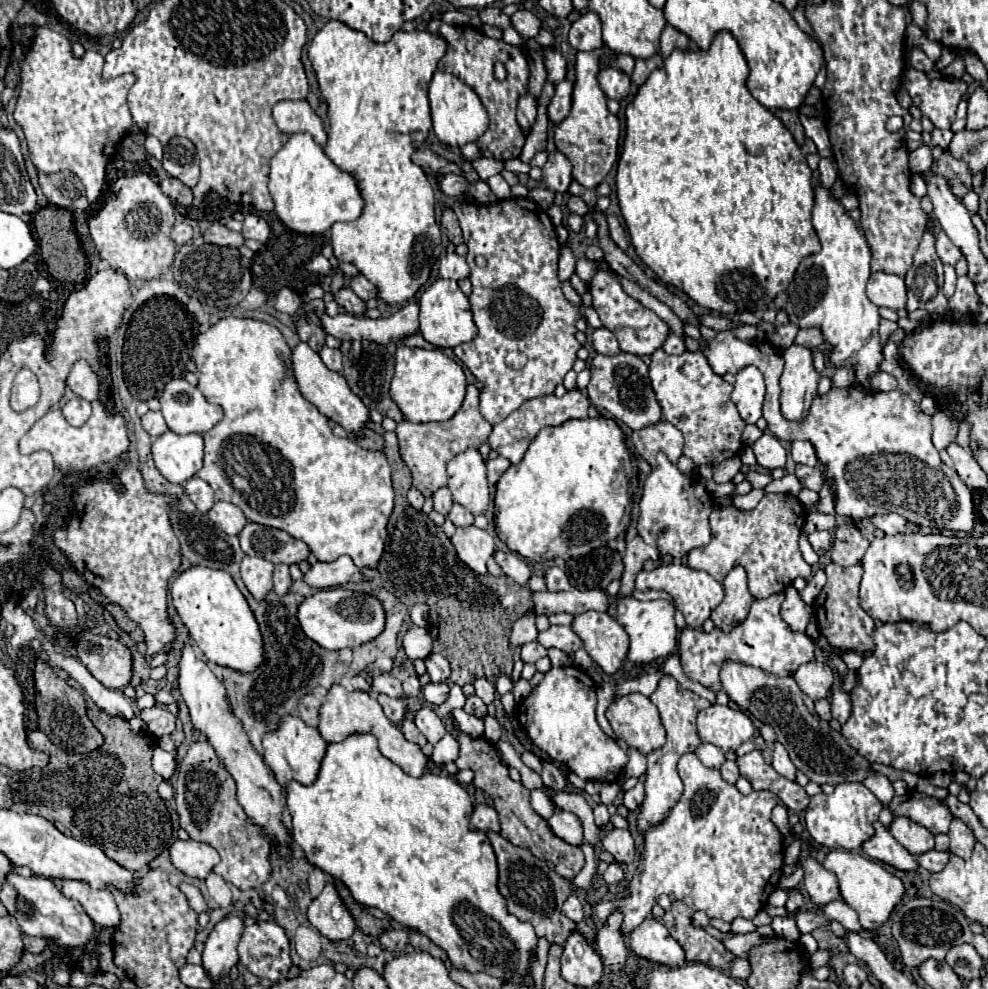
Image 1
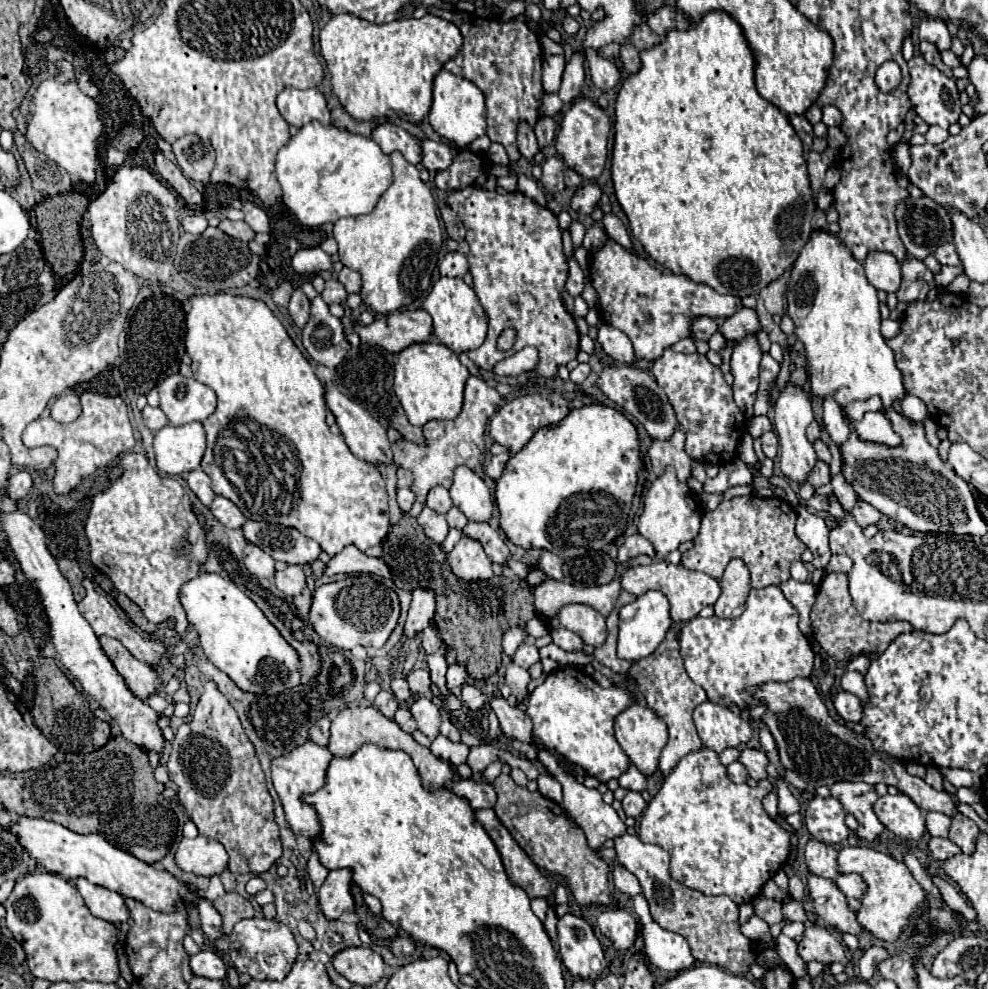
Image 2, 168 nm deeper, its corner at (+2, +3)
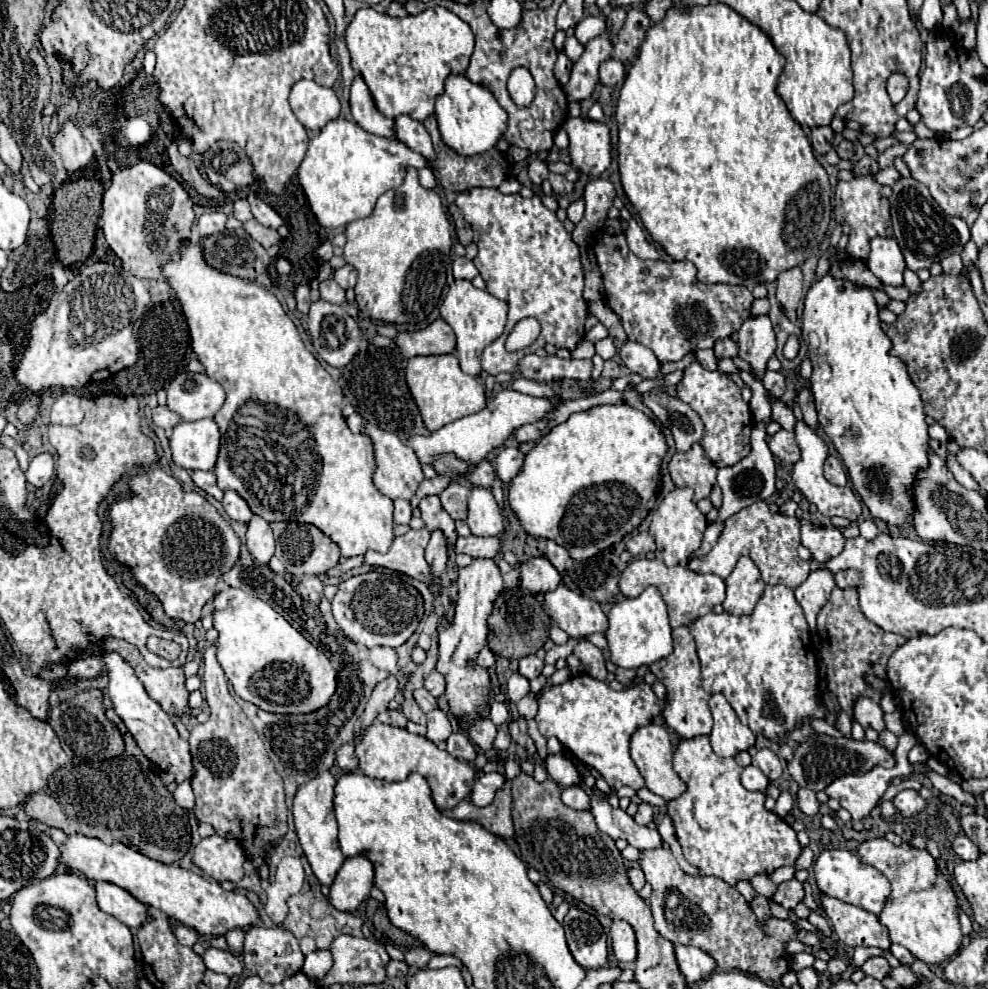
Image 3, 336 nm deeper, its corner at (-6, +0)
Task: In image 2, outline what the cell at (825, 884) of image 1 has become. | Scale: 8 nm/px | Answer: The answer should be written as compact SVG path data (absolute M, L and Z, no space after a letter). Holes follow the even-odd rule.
M808 875L808 893L814 903L816 915L824 919L830 929L852 935L862 933L862 927L856 921L856 911L848 907L844 893L834 885L834 881Z

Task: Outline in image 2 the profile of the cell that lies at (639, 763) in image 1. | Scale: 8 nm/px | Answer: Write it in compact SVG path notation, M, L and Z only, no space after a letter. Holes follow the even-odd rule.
M630 765L630 769L618 779L618 785L624 787L624 789L628 789L628 791L642 793L646 789L646 777L634 765Z

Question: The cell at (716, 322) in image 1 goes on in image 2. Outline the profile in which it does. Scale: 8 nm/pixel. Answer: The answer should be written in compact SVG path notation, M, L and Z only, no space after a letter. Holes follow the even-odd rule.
M742 307L738 313L724 319L724 323L720 325L720 333L728 341L738 341L748 333L756 333L759 329L760 322L756 309L748 309L748 307Z

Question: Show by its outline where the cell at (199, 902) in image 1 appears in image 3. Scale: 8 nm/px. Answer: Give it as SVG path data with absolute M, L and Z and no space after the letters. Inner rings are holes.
M232 928L232 930L228 930L228 932L224 934L224 938L226 938L230 950L234 950L234 952L242 952L242 938L244 938L244 932L242 932L240 928Z

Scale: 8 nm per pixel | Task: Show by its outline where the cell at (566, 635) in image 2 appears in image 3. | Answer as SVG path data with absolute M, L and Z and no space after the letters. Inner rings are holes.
M580 640L574 646L574 656L584 664L585 673L596 680L606 681L608 670L604 666L604 656L602 650L596 648L592 642L588 640Z

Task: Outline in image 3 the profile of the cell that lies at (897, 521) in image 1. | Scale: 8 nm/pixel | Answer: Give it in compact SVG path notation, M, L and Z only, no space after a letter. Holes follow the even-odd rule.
M802 420L796 422L794 434L796 434L796 446L800 448L800 460L792 468L794 486L806 496L806 500L810 504L816 504L820 514L824 514L824 516L844 516L850 522L856 522L862 514L860 498L852 490L844 490L840 486L834 486L834 484L826 482L826 478L824 478L824 462L828 458L828 446L824 444L824 440Z

